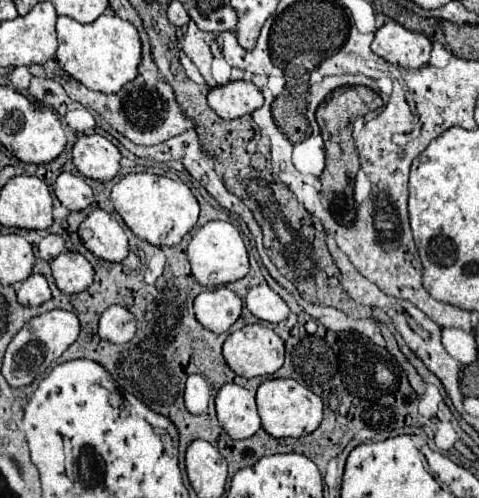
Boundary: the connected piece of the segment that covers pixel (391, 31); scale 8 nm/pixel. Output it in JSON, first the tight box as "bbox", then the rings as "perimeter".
{"bbox":[371,21,431,69],"perimeter":[[[389,21],[375,31],[371,51],[403,69],[419,69],[429,63],[431,41],[421,33],[405,29],[397,21]]]}

